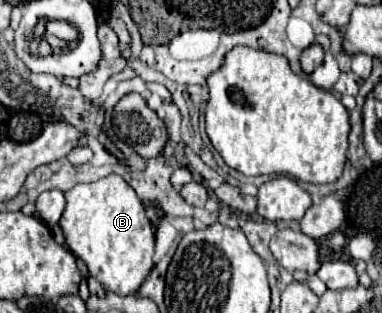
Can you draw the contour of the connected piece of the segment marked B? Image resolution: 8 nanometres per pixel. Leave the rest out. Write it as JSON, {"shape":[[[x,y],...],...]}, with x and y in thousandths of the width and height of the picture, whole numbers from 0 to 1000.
{"shape":[[[293,553],[262,578],[246,578],[246,585],[199,591],[183,610],[173,610],[173,668],[168,668],[152,719],[168,744],[173,789],[225,840],[236,885],[246,885],[257,904],[267,904],[283,930],[293,930],[304,942],[356,936],[403,853],[403,834],[398,834],[403,738],[398,738],[398,712],[382,687],[382,661],[366,642],[366,629],[356,623],[356,610],[304,553]]]}

